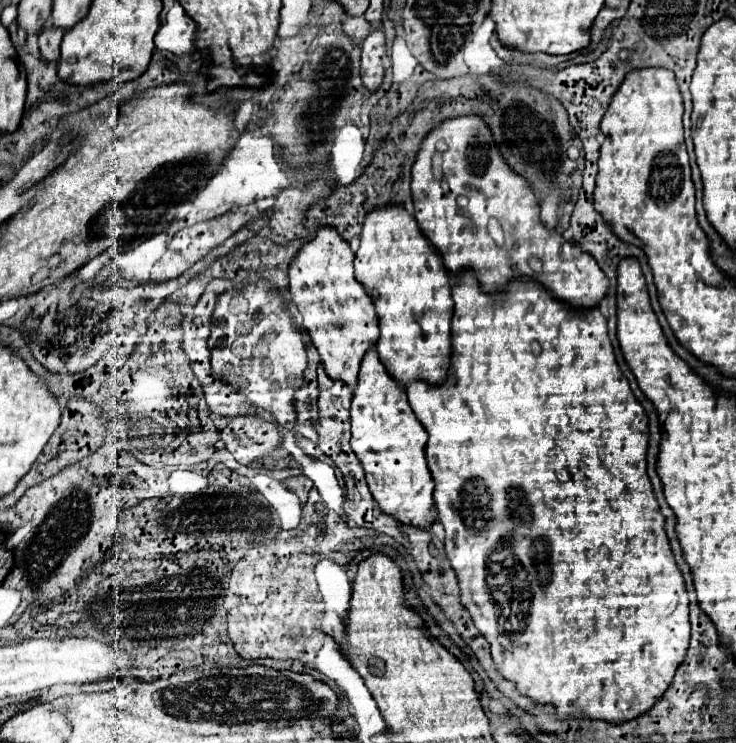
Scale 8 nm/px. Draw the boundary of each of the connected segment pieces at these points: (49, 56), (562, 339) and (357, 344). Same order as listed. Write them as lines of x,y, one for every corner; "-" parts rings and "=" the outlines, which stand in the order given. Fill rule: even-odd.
46,23
44,31
40,31
38,41
40,41
40,55
46,61
58,61
60,59
60,41
62,41
64,31
52,23
=
472,269
456,273
452,299
452,355
448,375
440,385
430,385
420,379
412,381
412,385
408,385
408,401
430,435
426,443
426,459
436,483
434,501
438,519
446,531
446,555
458,575
462,605
468,609
478,631
488,639
496,669
506,679
514,681
518,691
528,695
534,703
552,703
558,715
584,713
592,719
604,719
610,723
634,719
648,711
672,683
676,667
684,661
688,649
690,621
684,577
670,549
664,529
666,519
658,507
646,473
646,451
650,439
648,417
642,405
634,399
628,379
616,363
612,343
608,339
606,317
598,307
572,309
562,301
554,301
552,293
532,277
514,277
504,285
504,289
484,293
-
532,339
542,345
540,355
530,351
=
318,227
312,241
306,241
288,267
290,295
296,303
302,325
308,329
314,347
318,349
326,373
348,385
356,385
356,375
364,353
378,339
378,319
372,297
354,277
354,253
346,239
340,239
332,227

